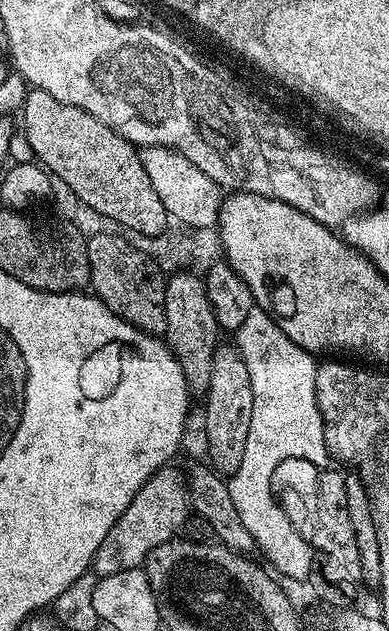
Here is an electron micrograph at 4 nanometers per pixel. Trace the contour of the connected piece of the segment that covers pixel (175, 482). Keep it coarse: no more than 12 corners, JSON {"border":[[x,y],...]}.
{"border":[[162,467],[108,529],[98,577],[145,564],[191,514],[188,483]]}

